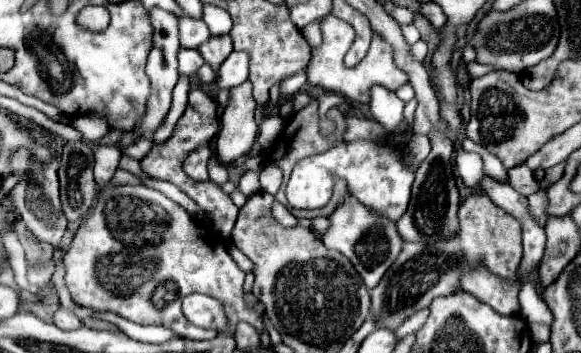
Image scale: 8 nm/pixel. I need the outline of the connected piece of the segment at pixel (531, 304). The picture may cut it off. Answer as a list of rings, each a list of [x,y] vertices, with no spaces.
[[[530,277],[520,289],[520,313],[528,323],[552,323],[552,313],[538,293],[538,279]]]

